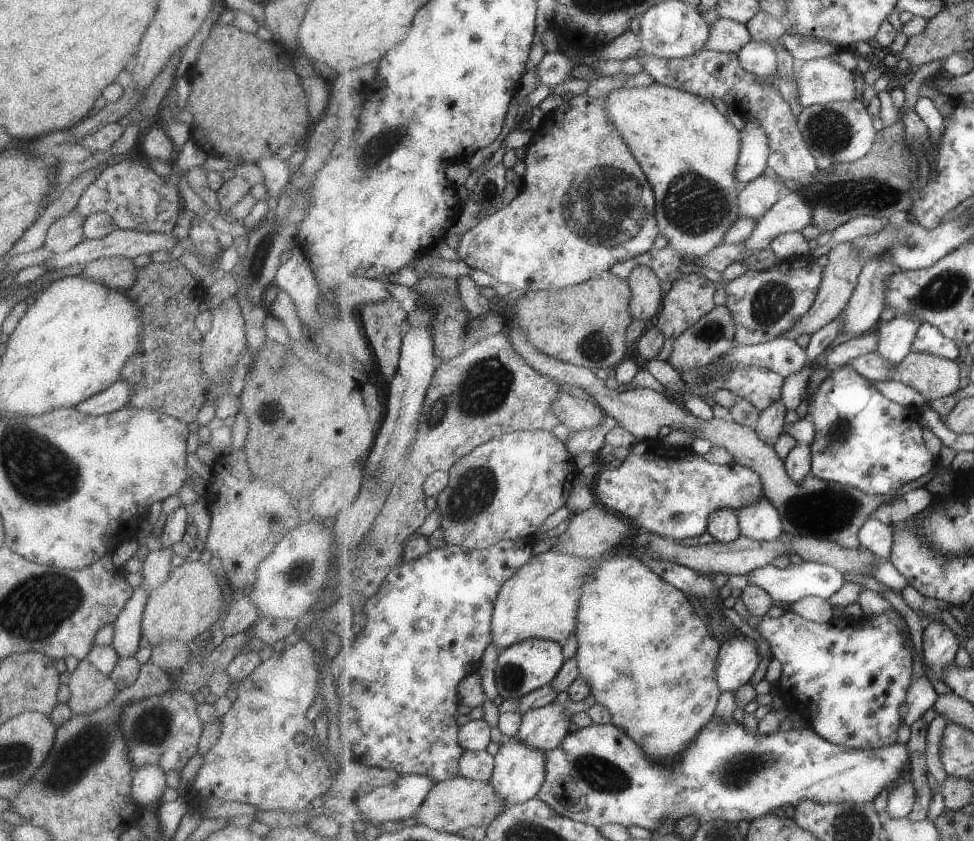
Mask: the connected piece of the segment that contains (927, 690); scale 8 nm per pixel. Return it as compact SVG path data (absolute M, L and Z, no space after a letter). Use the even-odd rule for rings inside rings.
M925 674L916 676L913 681L914 688L910 691L908 704L910 706L908 714L904 720L906 726L913 727L916 722L923 719L927 710L935 707L940 699L938 690L934 688L932 680Z

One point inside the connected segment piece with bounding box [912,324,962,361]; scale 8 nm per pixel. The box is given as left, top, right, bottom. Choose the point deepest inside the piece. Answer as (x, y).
(930, 340)

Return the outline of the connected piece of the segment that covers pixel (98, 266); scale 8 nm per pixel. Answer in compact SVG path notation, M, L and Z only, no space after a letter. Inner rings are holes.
M116 256L116 258L105 257L89 262L82 269L80 276L90 278L90 280L98 280L110 288L128 291L136 282L136 270L132 260L126 260L120 256Z

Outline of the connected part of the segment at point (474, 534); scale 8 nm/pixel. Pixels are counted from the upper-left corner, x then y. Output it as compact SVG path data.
M534 428L496 437L461 458L450 470L451 484L438 497L442 514L438 534L450 545L471 549L493 547L504 539L535 539L544 522L556 510L567 506L580 473L574 454L569 454L564 442L552 431Z

